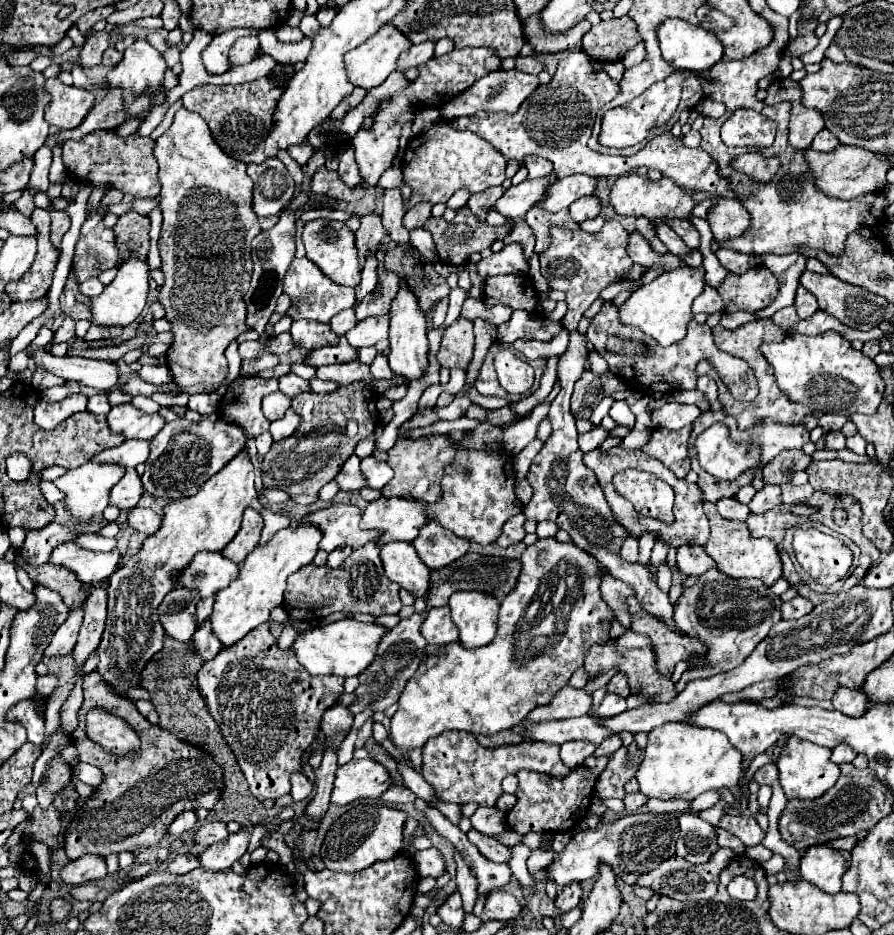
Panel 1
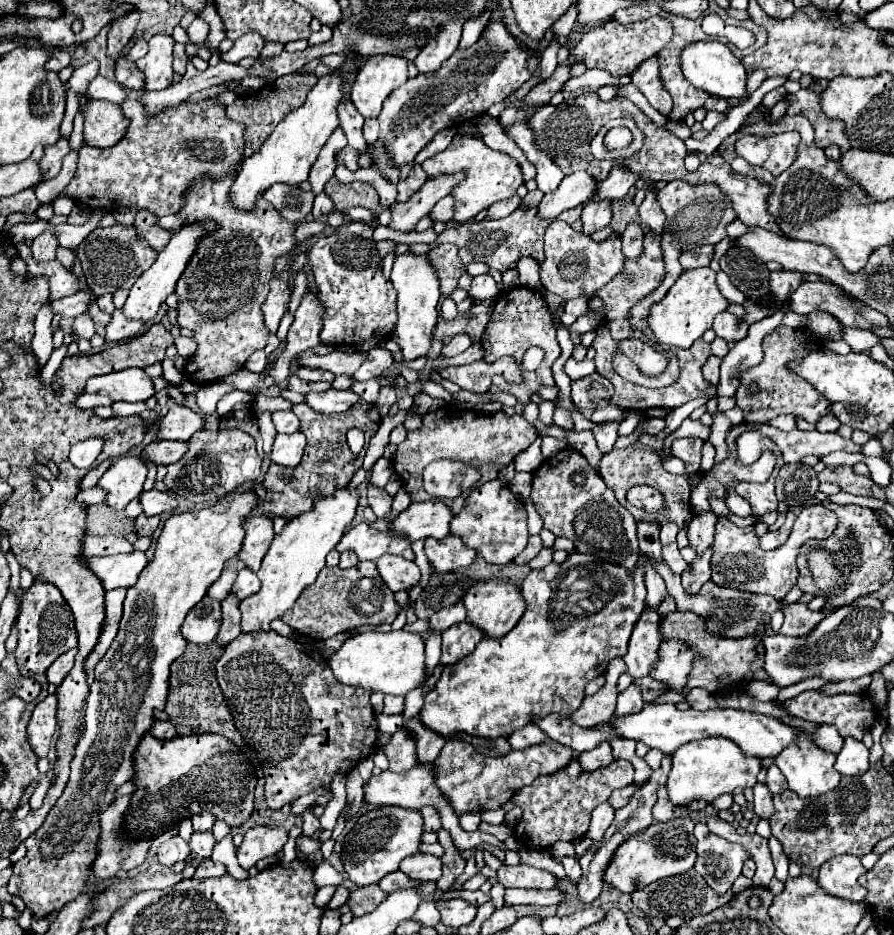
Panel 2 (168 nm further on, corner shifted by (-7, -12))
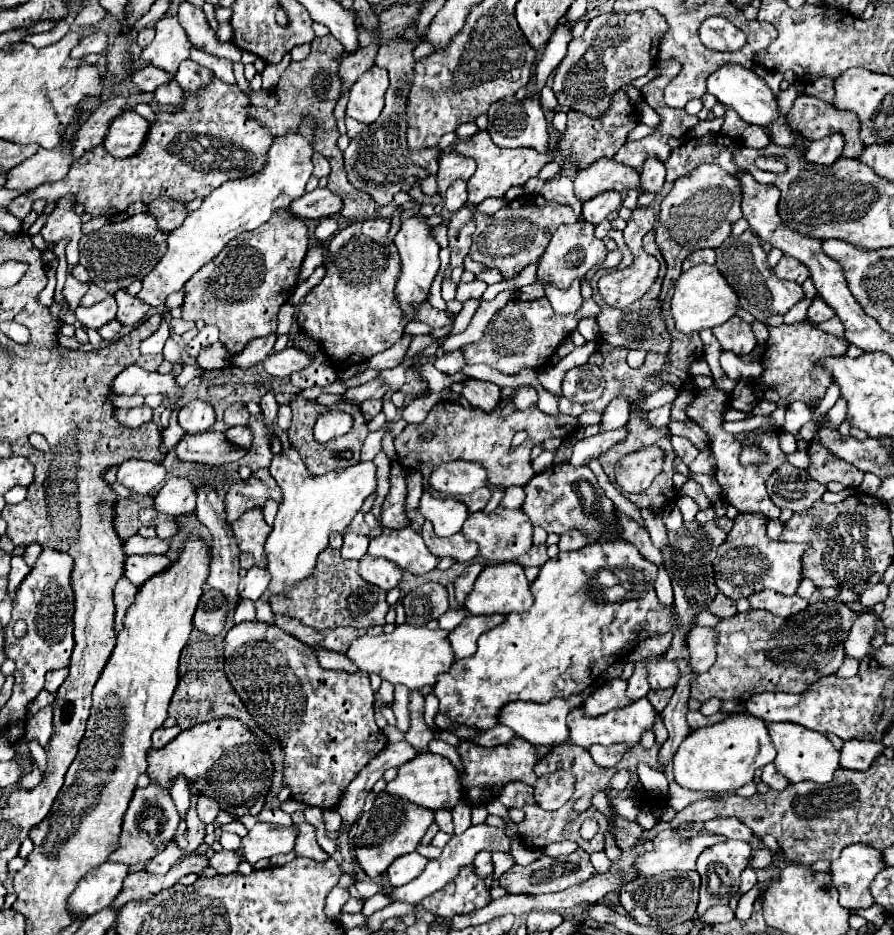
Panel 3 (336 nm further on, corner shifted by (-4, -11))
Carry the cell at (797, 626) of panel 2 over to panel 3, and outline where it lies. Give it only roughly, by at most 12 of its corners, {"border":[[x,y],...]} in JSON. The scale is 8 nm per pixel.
{"border":[[768,589],[752,593],[752,609],[774,615],[804,611],[808,601]]}

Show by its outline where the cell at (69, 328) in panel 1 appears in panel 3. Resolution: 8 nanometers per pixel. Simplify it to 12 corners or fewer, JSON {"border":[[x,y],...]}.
{"border":[[116,300],[78,307],[76,319],[86,329],[100,329],[116,319]]}

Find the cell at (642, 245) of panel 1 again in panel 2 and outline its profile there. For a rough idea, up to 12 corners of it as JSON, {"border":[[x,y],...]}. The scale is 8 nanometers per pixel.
{"border":[[639,224],[623,232],[623,254],[635,260],[643,254]]}

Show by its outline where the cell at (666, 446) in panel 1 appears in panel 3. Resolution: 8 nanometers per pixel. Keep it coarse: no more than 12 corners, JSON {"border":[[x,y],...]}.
{"border":[[672,437],[672,447],[684,463],[700,453],[686,437]]}

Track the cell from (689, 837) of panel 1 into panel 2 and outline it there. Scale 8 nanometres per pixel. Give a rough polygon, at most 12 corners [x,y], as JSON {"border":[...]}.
{"border":[[699,822],[695,870],[727,892],[749,858]]}

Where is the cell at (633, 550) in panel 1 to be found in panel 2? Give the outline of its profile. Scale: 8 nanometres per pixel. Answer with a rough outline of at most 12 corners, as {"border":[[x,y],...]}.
{"border":[[639,556],[637,566],[645,570],[647,604],[657,608],[659,600],[667,594],[665,582]]}

